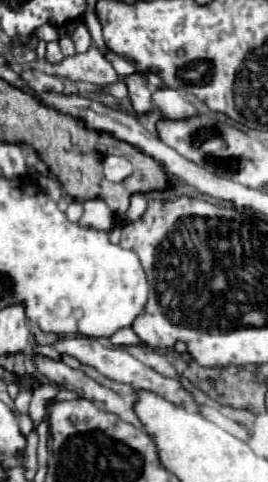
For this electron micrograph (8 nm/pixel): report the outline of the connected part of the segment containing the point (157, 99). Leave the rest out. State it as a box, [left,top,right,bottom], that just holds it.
[153,88,197,120]

